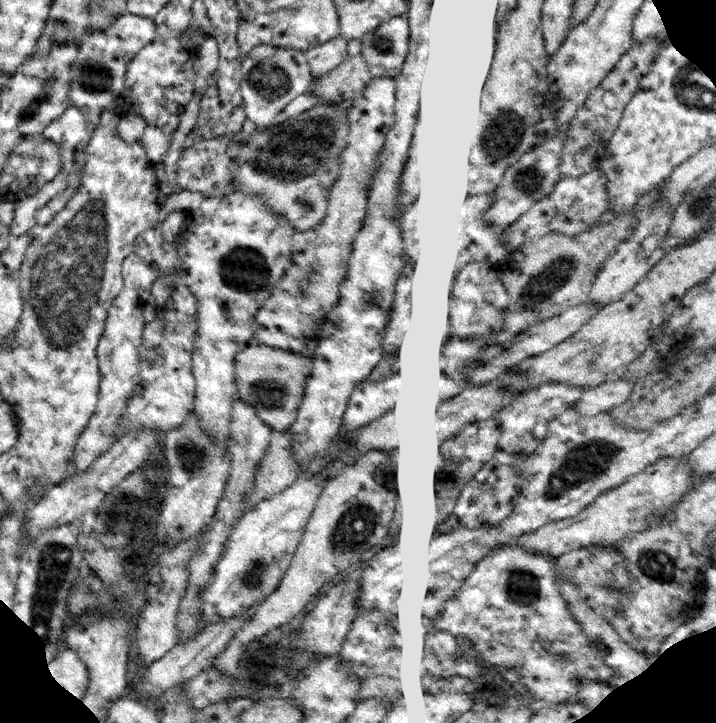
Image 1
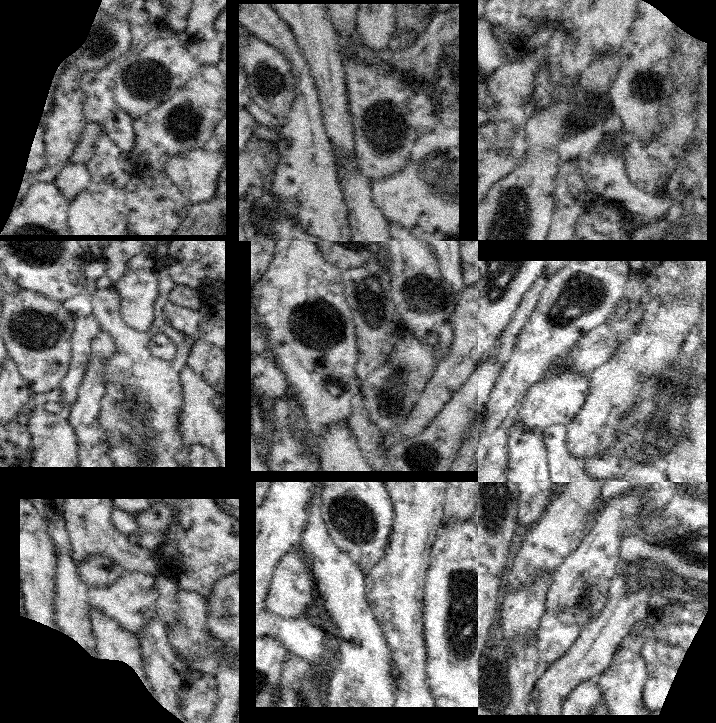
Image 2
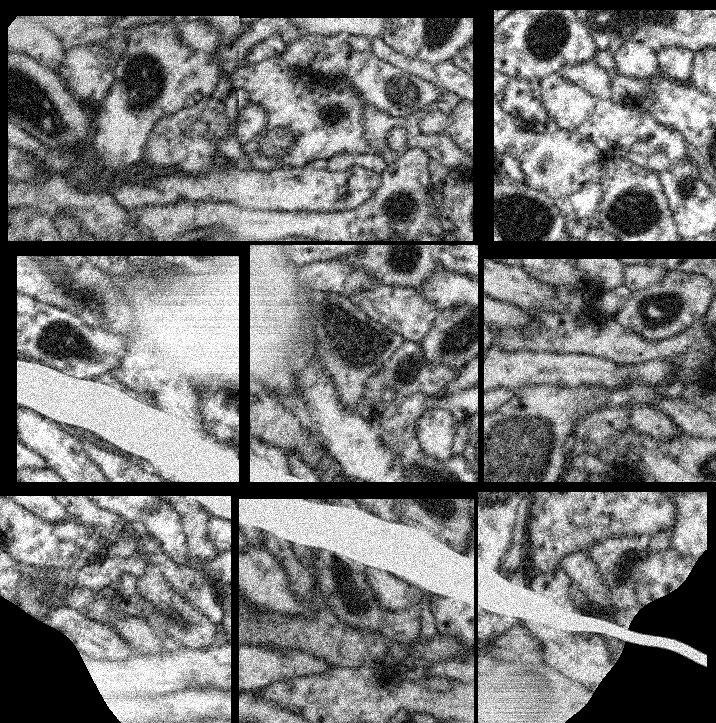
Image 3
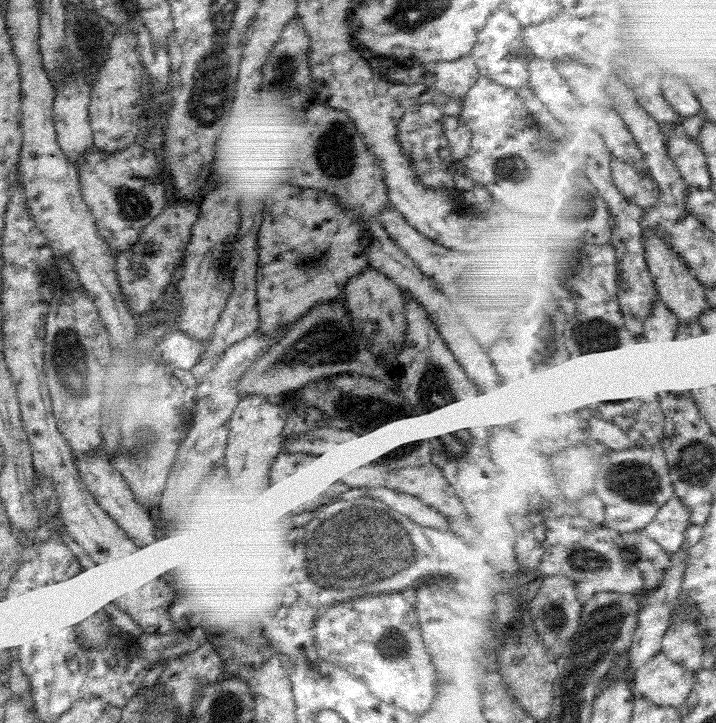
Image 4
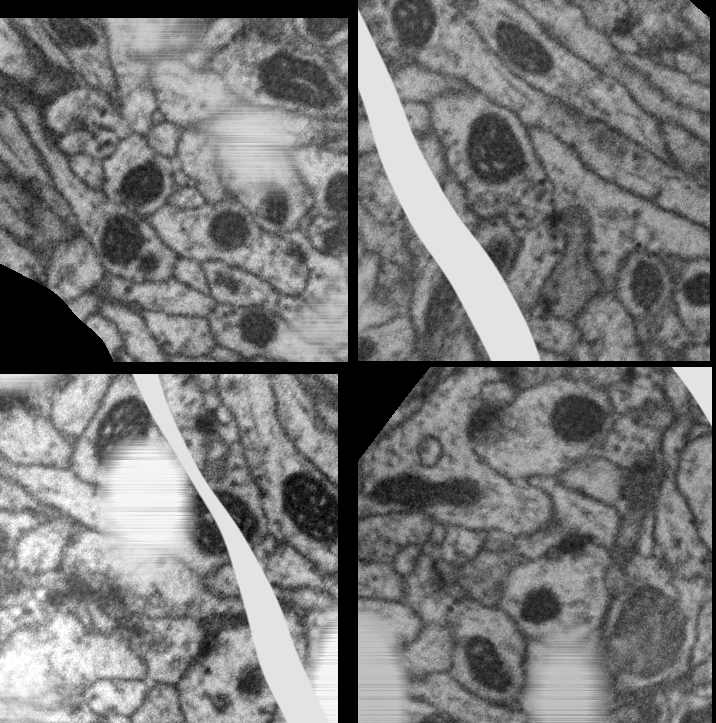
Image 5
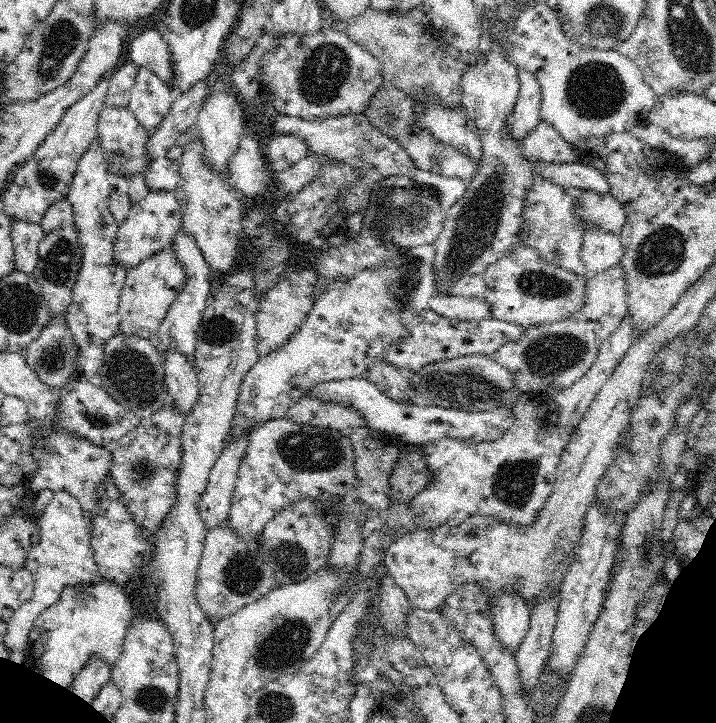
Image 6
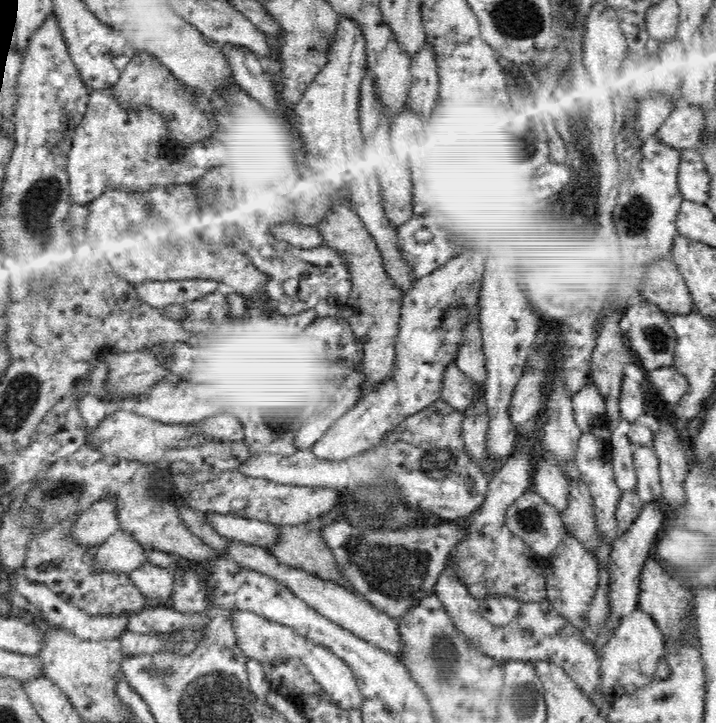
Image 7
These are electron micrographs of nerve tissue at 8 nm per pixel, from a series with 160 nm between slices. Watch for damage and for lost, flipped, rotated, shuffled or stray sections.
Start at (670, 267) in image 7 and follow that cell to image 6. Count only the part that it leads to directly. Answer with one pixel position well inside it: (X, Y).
(26, 236)

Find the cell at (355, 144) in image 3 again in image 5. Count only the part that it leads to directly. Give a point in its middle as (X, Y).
(42, 666)

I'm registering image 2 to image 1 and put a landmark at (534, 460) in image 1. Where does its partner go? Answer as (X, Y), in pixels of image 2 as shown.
(590, 399)

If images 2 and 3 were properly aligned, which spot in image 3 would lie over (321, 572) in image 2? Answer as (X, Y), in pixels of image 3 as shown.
(155, 213)

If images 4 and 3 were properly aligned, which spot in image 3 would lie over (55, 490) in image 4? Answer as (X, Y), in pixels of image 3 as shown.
(258, 709)

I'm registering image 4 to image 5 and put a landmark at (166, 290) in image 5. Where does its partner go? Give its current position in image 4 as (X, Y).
(701, 395)

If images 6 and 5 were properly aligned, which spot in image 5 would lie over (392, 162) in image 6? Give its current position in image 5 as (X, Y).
(601, 630)

